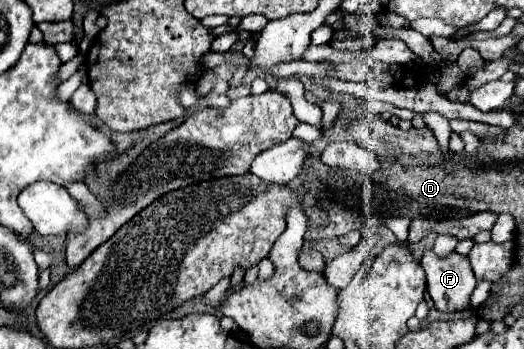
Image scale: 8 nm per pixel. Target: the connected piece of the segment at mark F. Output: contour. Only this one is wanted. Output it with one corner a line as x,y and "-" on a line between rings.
427,248
423,252
421,266
427,274
429,296
439,310
453,312
469,308
469,298
475,290
475,274
467,256
459,252
437,256

